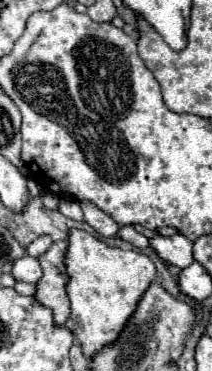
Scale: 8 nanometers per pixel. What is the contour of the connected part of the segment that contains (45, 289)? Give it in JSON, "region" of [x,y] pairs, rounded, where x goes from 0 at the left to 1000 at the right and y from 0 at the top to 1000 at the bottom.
{"region":[[[264,650],[264,655],[245,655],[245,666],[208,687],[179,693],[179,704],[189,704],[198,725],[208,725],[208,747],[170,768],[179,774],[170,806],[198,822],[217,822],[217,827],[236,827],[255,838],[255,865],[274,876],[302,876],[311,860],[330,854],[330,806],[311,801],[311,709],[292,704],[302,687],[311,687],[311,650]]]}

